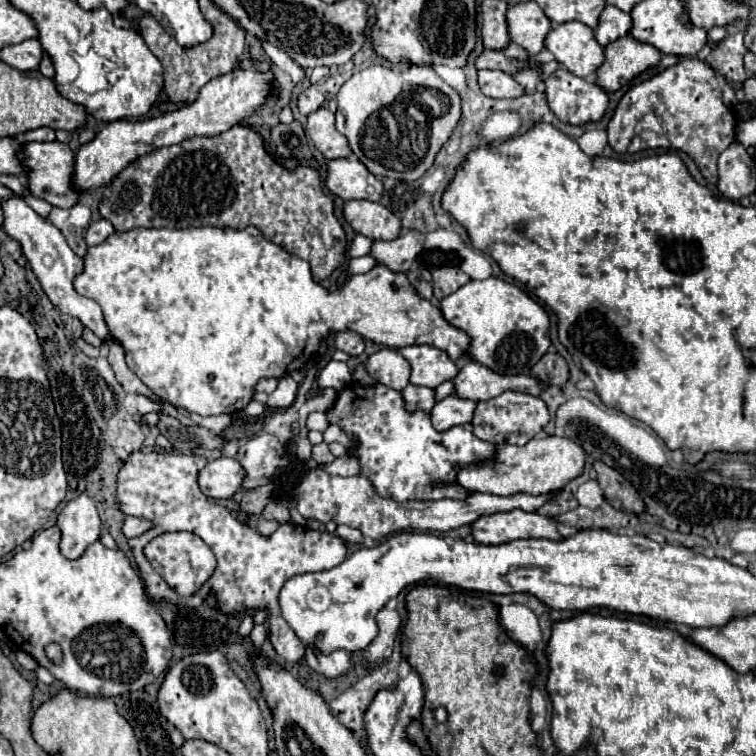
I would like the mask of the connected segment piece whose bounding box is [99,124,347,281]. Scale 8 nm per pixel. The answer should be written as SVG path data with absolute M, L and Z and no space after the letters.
M242 124L215 137L189 137L177 145L153 149L151 153L137 157L109 183L109 187L105 187L99 213L113 223L115 231L129 231L133 227L185 229L203 225L245 229L247 225L255 225L269 241L281 245L291 255L309 261L315 281L323 281L341 265L347 245L345 231L333 213L333 199L325 193L319 173L305 165L299 165L293 171L285 169L265 151L263 139L251 127Z

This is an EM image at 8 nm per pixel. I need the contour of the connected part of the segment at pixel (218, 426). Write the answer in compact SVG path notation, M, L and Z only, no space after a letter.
M189 413L189 417L193 417L193 421L195 423L199 423L199 425L203 425L203 427L207 427L207 429L213 429L213 431L217 431L217 433L221 433L225 427L229 427L231 425L231 419L229 419L229 415L215 415L215 417L201 417L201 415L197 415L197 413Z

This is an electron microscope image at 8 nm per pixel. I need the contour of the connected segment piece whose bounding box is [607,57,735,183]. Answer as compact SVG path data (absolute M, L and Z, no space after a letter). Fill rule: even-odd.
M679 57L679 61L647 81L633 85L619 101L613 119L607 125L609 145L617 153L639 151L645 147L665 147L685 151L699 165L703 177L709 183L717 183L717 159L735 141L735 117L733 111L721 99L719 77L715 69L697 57ZM645 103L645 107L641 107ZM645 113L655 113L661 133L655 141L643 139L635 133L637 123Z

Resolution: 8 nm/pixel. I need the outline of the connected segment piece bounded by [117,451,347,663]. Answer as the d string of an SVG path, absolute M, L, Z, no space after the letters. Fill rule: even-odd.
M131 453L129 461L123 463L121 473L117 475L117 503L125 515L149 519L155 527L141 537L129 539L129 547L133 551L135 563L145 581L147 593L153 599L165 597L171 603L181 603L187 607L197 607L207 597L209 591L215 591L219 607L223 613L239 613L247 609L267 609L269 611L269 629L271 643L279 657L285 661L299 661L305 655L305 643L293 633L293 629L283 621L279 611L279 591L295 575L325 571L337 567L347 557L347 547L341 537L331 533L317 533L307 527L297 527L293 523L281 525L273 535L263 537L255 533L249 525L239 523L229 509L207 501L207 497L199 491L197 475L203 465L211 461L195 455L181 453ZM189 531L199 535L215 553L217 567L211 579L193 595L179 597L164 579L145 559L145 545L159 537L161 533Z

